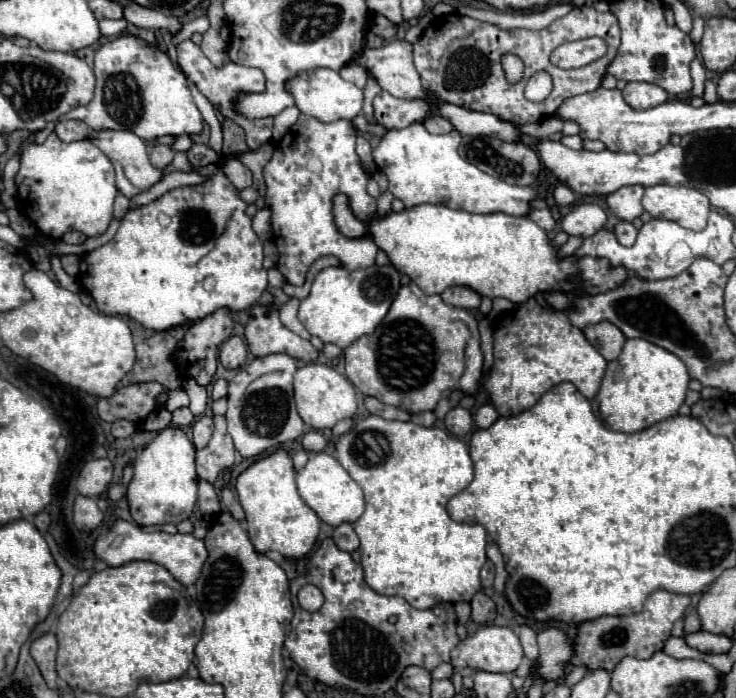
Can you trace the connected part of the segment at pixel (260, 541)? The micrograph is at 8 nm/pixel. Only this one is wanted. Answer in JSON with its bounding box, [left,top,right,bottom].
[235,450,319,558]

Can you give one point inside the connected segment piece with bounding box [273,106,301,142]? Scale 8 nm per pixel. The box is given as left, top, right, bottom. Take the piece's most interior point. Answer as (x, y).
(284, 121)

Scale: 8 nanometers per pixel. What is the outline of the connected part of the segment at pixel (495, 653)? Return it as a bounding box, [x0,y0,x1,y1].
[451,626,523,672]

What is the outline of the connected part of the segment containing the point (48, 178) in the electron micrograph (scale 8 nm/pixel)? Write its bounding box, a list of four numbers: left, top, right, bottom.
[15,132,117,240]

